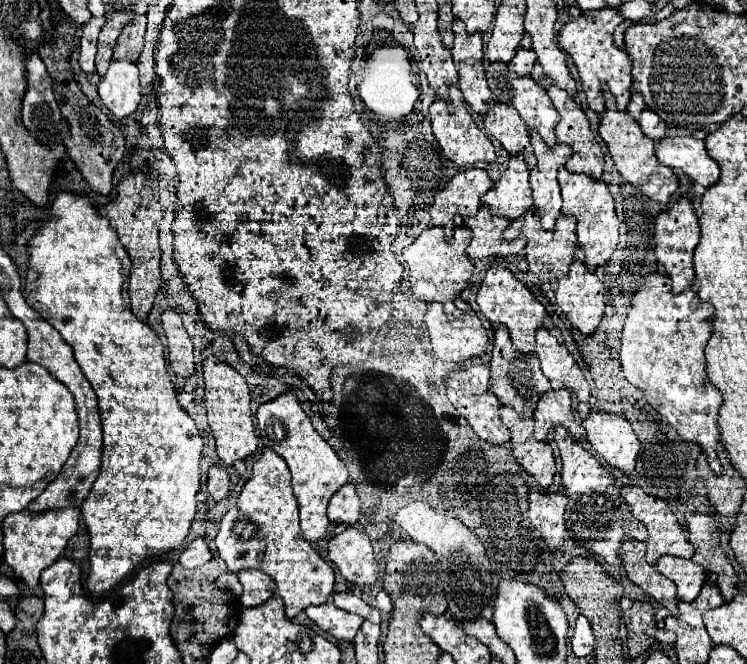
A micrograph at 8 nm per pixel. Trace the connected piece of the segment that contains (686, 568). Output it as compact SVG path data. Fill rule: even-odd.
M662 556L656 562L656 568L660 574L664 574L666 578L670 578L676 588L678 588L678 598L684 602L692 602L696 600L696 596L700 594L700 588L704 584L704 568L694 564L692 560L684 560L678 556Z

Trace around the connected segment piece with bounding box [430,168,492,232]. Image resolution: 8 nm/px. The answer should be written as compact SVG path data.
M472 168L472 170L460 170L452 180L448 180L448 184L436 194L432 208L430 208L430 226L442 226L442 228L452 228L452 218L456 214L460 216L474 216L480 208L480 198L482 194L486 194L492 186L490 176L486 174L486 170L480 168Z

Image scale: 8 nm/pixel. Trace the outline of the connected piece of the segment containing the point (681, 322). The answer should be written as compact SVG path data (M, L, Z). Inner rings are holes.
M650 274L632 296L632 306L626 314L620 338L620 364L626 380L644 390L650 406L658 410L684 440L698 442L708 456L710 468L722 474L722 464L716 454L722 396L708 380L704 358L706 342L712 336L712 316L712 304L702 302L692 288L674 294L666 274Z

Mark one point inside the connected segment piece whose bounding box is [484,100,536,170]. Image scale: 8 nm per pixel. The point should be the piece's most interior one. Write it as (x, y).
(503, 122)

